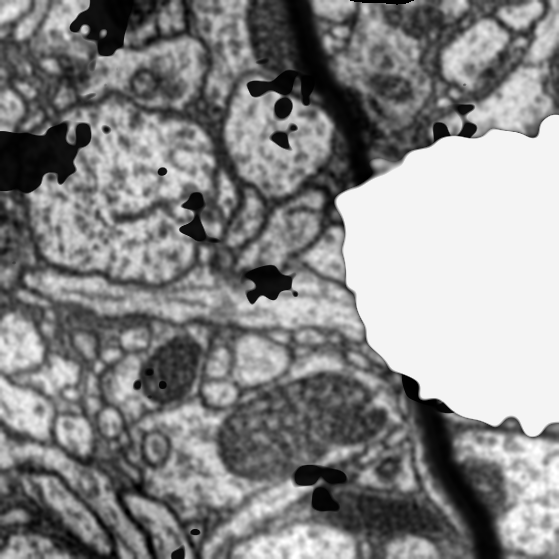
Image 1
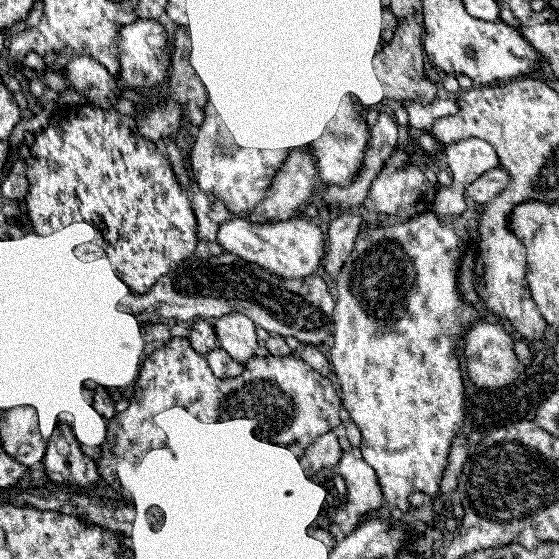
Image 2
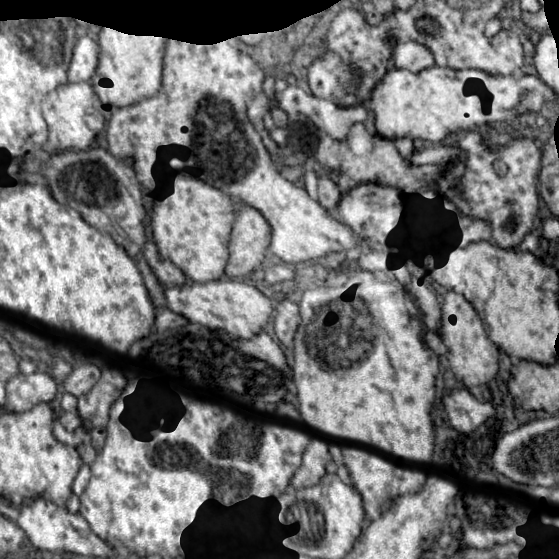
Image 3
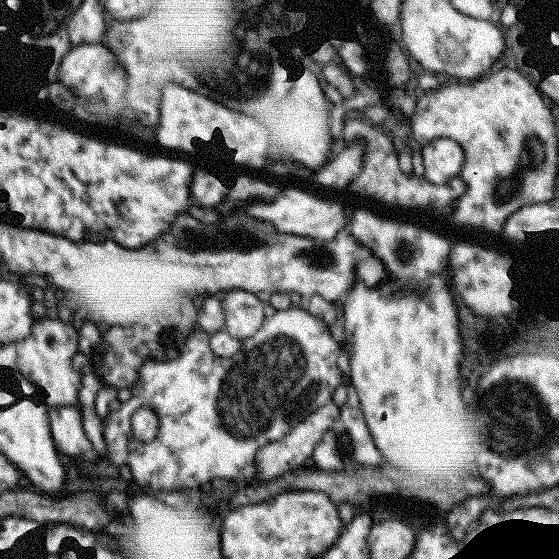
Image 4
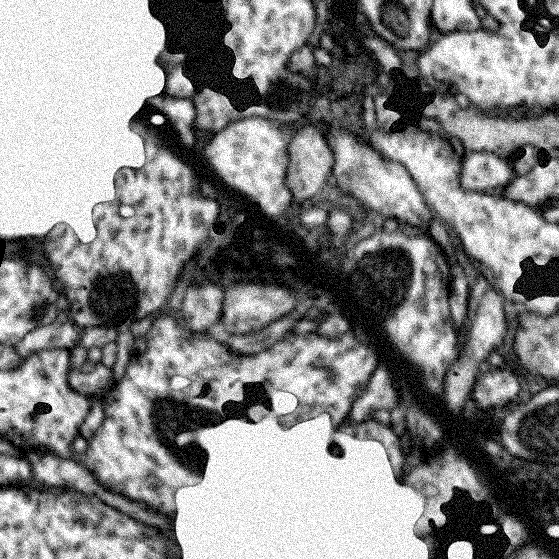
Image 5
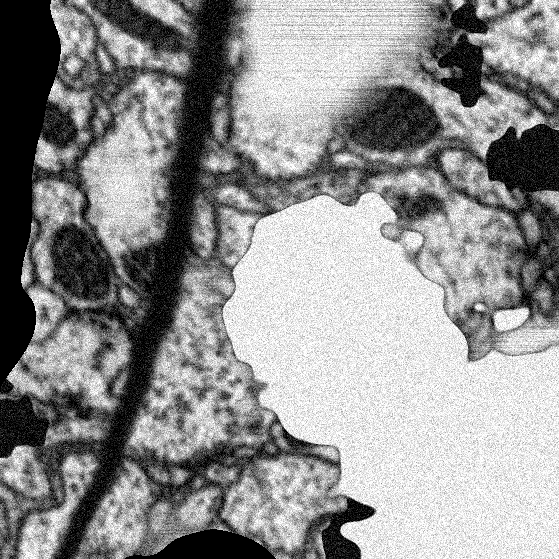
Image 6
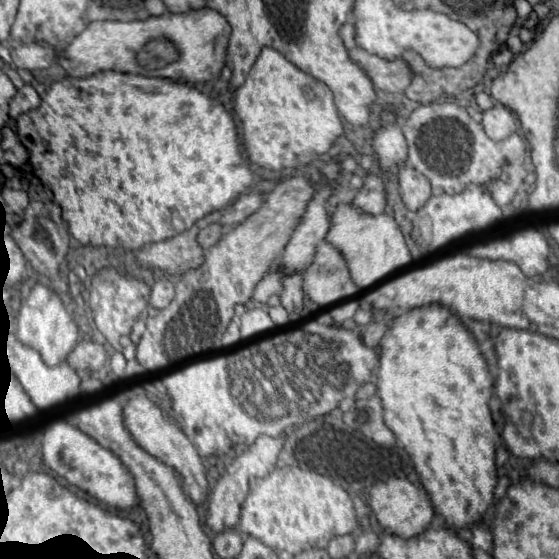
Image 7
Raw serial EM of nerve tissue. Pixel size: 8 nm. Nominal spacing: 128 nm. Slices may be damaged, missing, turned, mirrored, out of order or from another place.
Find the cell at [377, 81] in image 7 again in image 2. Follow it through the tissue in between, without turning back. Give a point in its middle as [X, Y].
[398, 73]

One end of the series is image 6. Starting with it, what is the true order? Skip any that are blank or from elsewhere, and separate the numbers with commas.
6, 5, 3, 2, 4, 1, 7

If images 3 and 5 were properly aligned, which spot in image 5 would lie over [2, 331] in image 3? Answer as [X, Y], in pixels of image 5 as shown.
[48, 279]

